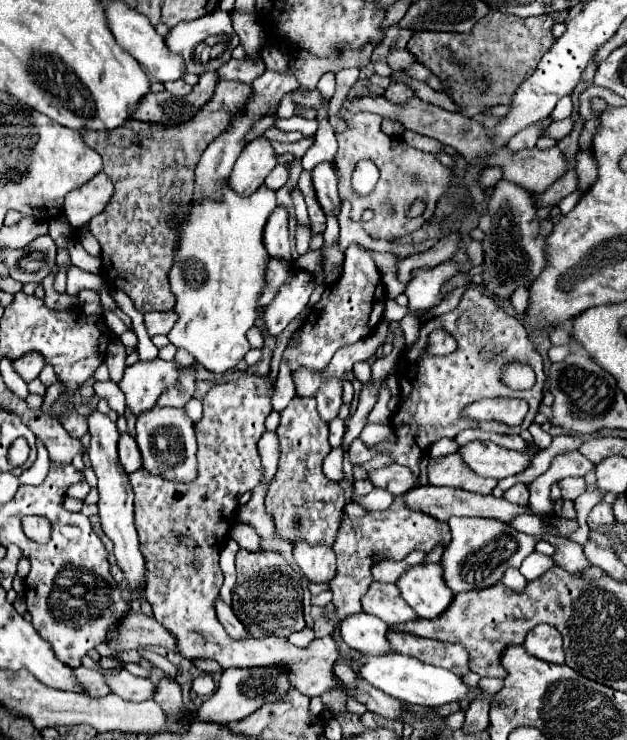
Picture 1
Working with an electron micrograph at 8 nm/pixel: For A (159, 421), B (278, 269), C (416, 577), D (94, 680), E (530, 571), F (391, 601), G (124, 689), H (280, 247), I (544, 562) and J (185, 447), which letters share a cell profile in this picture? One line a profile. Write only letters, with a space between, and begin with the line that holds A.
A J
B
C
D
E I
F
G
H

